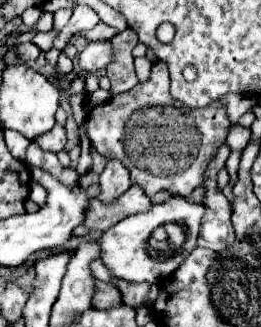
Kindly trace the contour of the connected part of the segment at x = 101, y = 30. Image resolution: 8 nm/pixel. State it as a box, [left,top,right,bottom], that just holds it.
[68,21,117,45]

